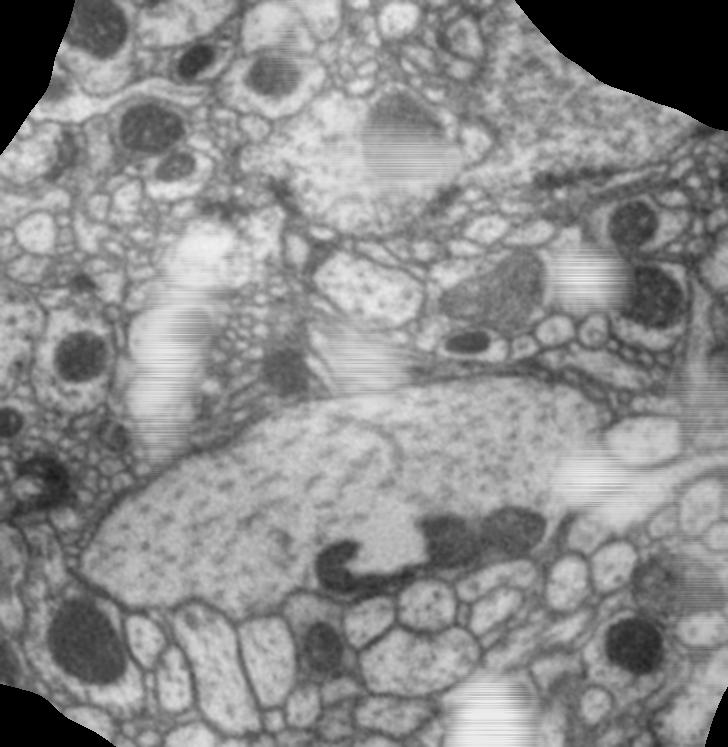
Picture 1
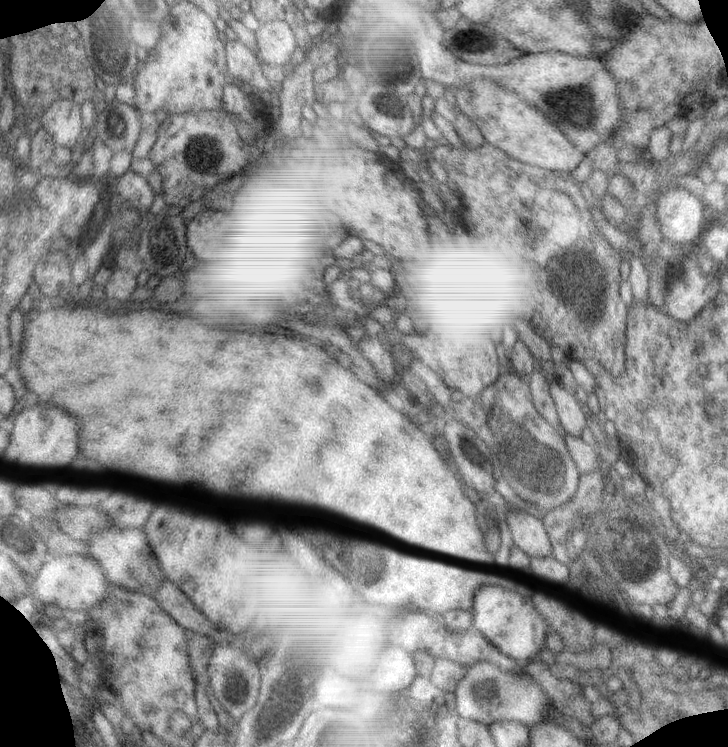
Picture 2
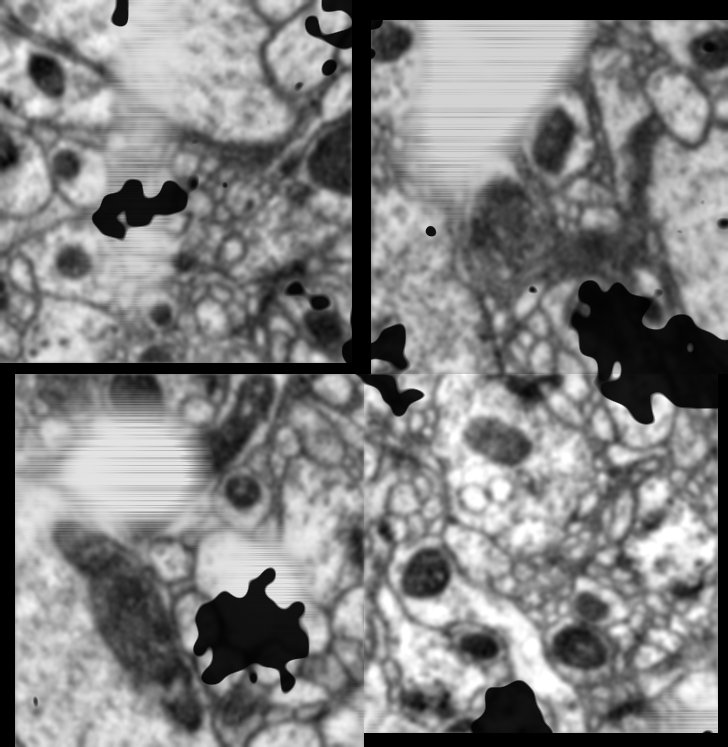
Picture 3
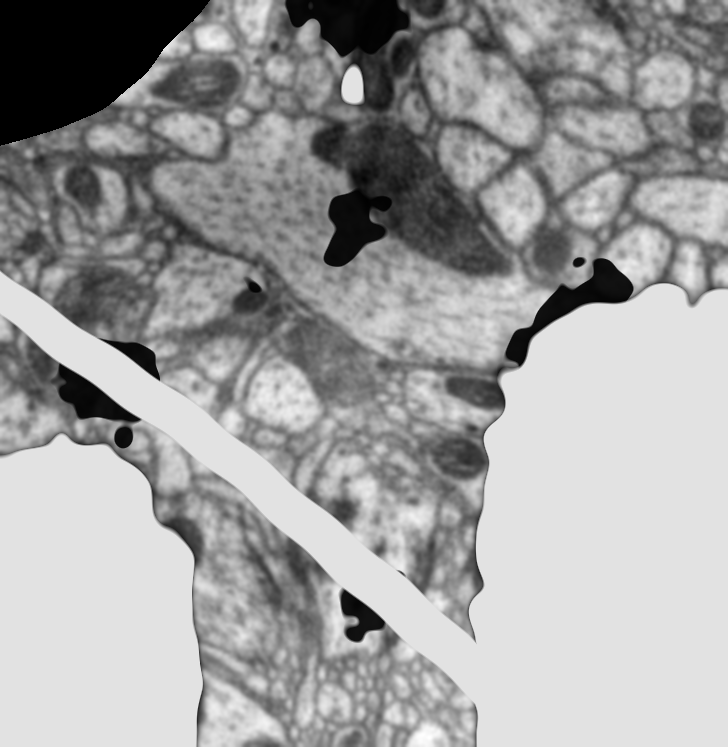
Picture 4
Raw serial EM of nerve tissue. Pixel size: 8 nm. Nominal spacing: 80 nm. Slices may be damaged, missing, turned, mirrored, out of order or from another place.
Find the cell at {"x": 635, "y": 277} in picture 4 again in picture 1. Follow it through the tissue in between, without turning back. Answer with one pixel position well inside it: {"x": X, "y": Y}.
{"x": 267, "y": 651}

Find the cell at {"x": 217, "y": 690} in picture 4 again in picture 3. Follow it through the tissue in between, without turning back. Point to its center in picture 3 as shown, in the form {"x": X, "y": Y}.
{"x": 421, "y": 570}

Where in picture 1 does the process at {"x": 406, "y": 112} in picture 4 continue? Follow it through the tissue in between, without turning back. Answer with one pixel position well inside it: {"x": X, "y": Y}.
{"x": 501, "y": 604}

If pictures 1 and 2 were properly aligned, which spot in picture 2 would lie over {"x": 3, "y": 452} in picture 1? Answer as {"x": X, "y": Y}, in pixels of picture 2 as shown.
{"x": 89, "y": 149}

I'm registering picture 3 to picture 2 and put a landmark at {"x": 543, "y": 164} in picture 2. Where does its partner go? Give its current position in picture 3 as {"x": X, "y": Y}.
{"x": 476, "y": 533}

